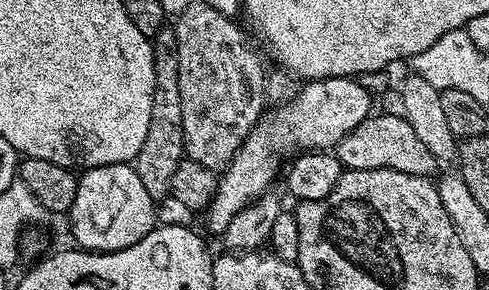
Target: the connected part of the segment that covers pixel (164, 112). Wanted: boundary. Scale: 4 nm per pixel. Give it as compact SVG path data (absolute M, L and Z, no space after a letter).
M164 26L152 37L155 60L155 93L152 97L150 123L143 147L134 158L133 165L145 189L154 201L170 195L171 177L184 159L185 141L182 126L182 96L179 93L178 41L172 27Z

